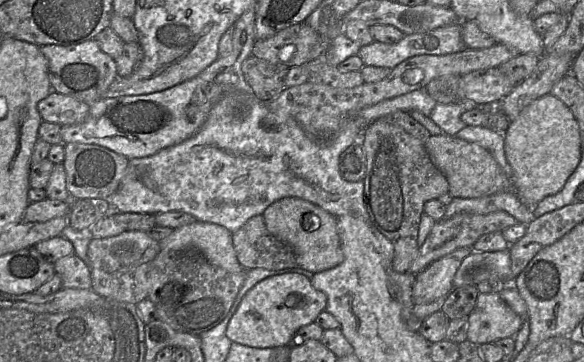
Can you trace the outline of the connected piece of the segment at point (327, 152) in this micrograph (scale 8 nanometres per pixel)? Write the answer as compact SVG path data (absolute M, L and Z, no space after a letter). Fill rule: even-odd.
M424 88L383 100L365 109L362 112L363 117L342 126L332 143L319 145L305 134L295 119L291 116L276 116L269 109L267 102L259 100L252 91L231 91L224 94L216 102L203 126L193 136L179 144L164 148L154 155L129 159L125 175L118 189L106 199L111 205L111 211L154 215L169 211L183 211L194 216L198 221L221 225L231 233L241 228L251 217L262 215L272 203L285 197L307 200L336 217L342 215L359 217L371 227L388 259L388 274L400 289L401 302L404 308L404 323L410 331L419 332L422 321L411 311L414 307L412 293L416 275L409 271L398 273L392 269L394 246L371 223L364 201L364 182L348 182L343 179L339 172L339 158L353 142L357 141L356 133L359 128L370 121L383 118L399 110L403 112L415 110L429 117L436 103Z

